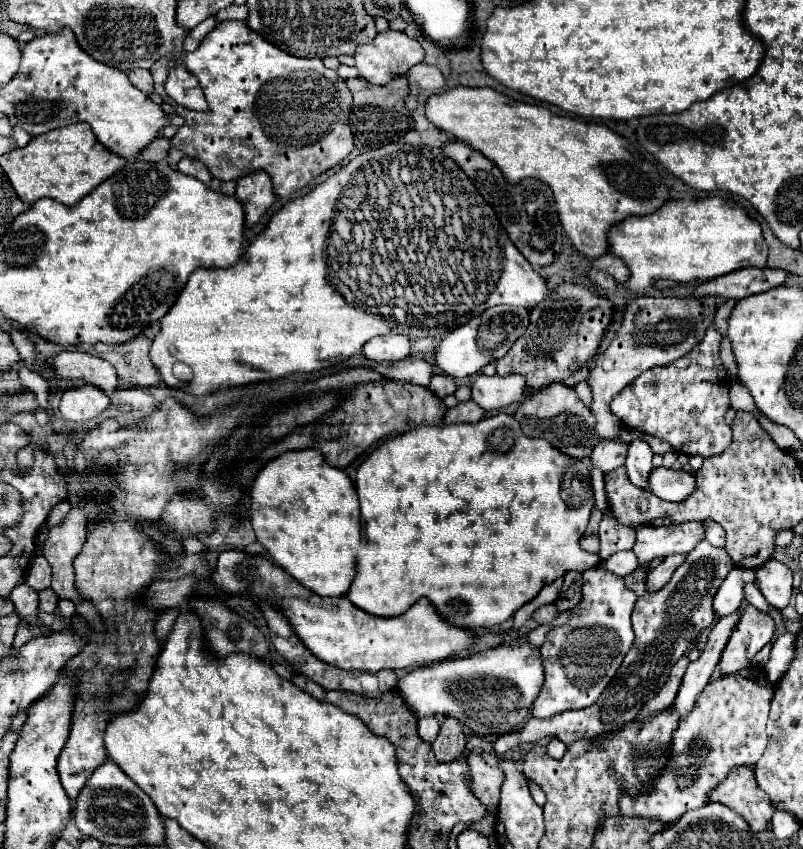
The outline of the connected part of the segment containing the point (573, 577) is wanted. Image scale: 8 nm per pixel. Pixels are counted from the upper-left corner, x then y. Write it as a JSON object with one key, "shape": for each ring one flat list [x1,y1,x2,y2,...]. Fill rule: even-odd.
{"shape":[[565,572,563,588,555,600,559,612,573,610,581,600,581,574,579,572]]}

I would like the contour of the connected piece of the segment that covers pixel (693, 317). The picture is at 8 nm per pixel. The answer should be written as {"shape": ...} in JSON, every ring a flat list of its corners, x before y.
{"shape":[[641,296,633,298,625,310,621,328,609,348,595,356,595,362,591,366,589,374,589,386,593,390,593,404,591,412,597,418,597,434,605,438,615,438,621,432,619,420,609,410,609,402,615,394,619,394,627,384,631,384,641,372,655,368,655,366,667,366,687,352,695,348,707,328,713,326,717,310,717,300,713,296,705,298,651,298]]}

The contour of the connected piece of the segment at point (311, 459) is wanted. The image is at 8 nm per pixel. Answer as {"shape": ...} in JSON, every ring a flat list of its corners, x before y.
{"shape":[[315,448,293,450,259,470,249,498,251,526,271,558,311,592,345,596,355,578,355,556,361,544,359,500,349,476,329,466]]}

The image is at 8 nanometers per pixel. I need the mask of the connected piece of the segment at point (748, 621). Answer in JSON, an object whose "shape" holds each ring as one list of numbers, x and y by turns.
{"shape":[[747,606,741,622,733,630,721,660,719,668,723,674,735,674,743,668,749,668,753,656,771,642,775,632,775,622,769,614,759,612,755,606]]}

